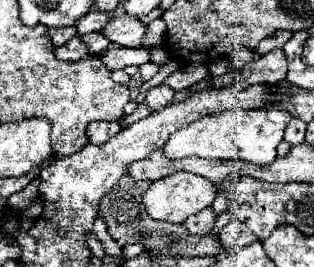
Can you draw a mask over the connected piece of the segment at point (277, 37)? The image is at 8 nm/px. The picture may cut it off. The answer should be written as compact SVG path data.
M276 30L276 32L270 34L268 38L260 40L260 44L256 46L256 54L258 54L258 56L264 56L264 54L268 54L270 50L282 48L290 38L292 38L290 32L286 32L286 30Z

